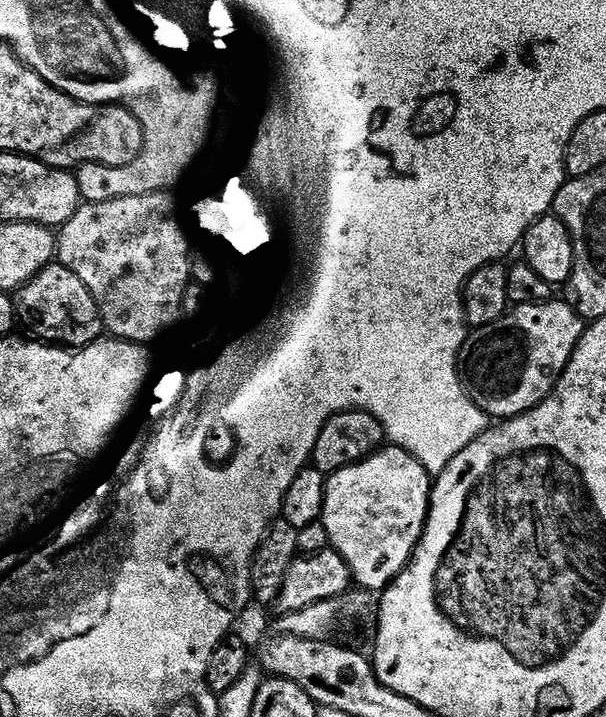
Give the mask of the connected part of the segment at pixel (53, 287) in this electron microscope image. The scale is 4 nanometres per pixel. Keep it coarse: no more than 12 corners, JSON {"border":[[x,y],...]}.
{"border":[[63,266],[18,302],[45,341],[82,348],[105,335],[99,301]]}

